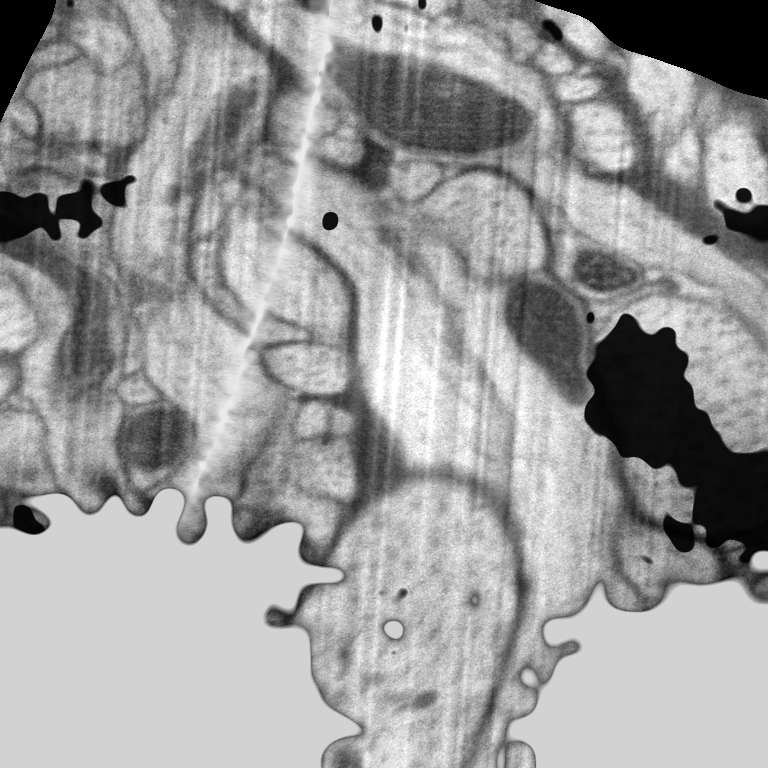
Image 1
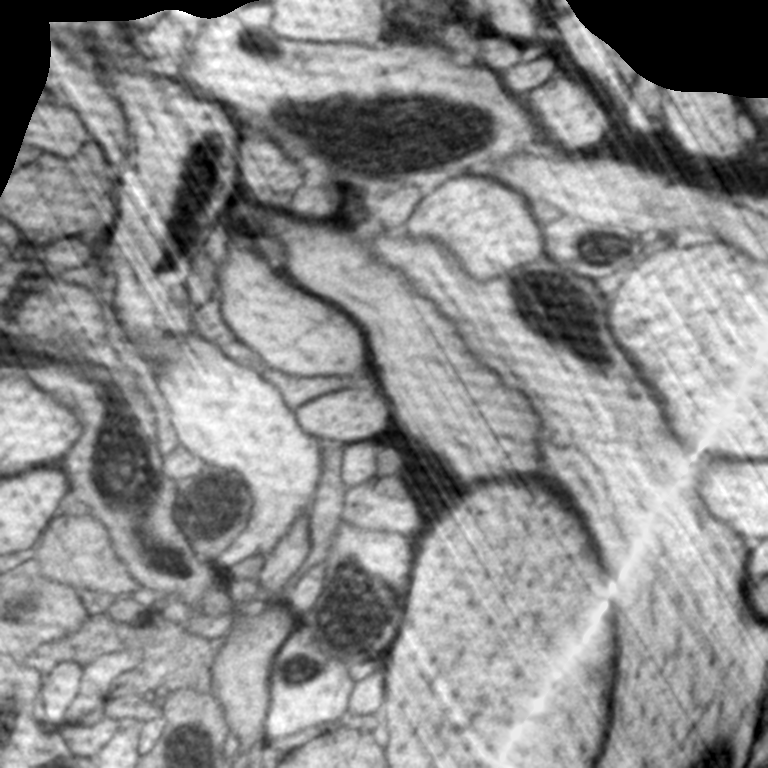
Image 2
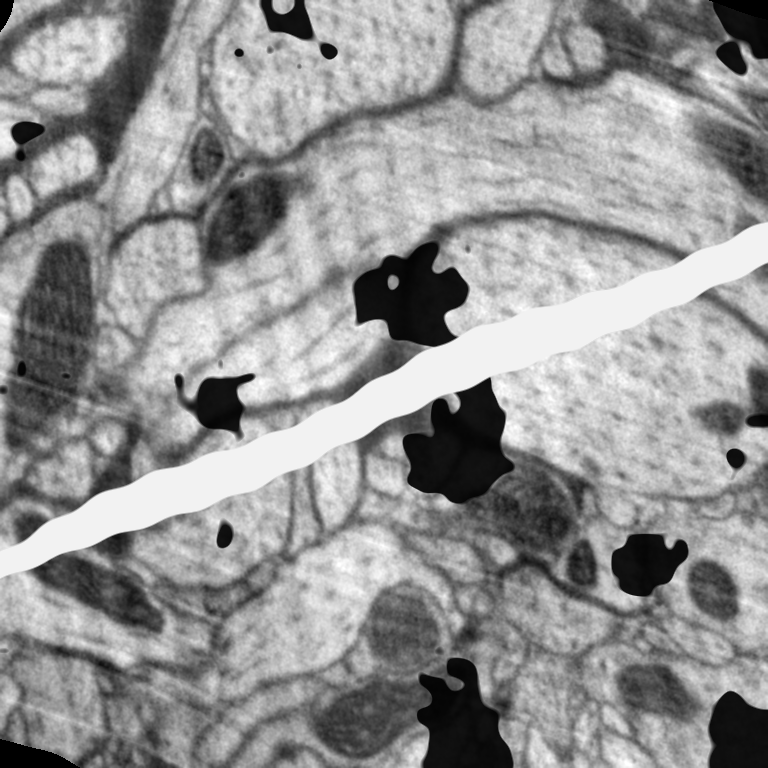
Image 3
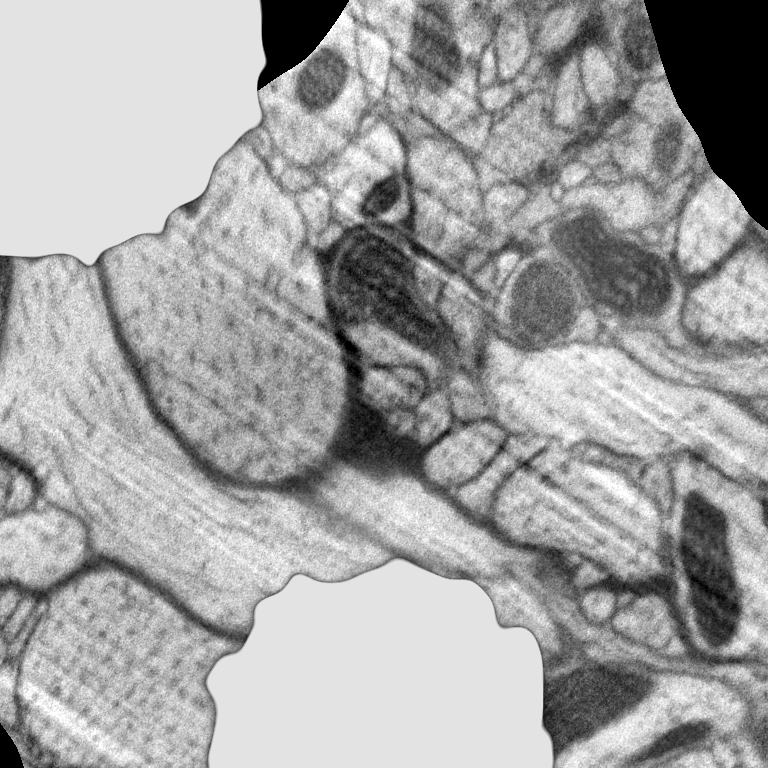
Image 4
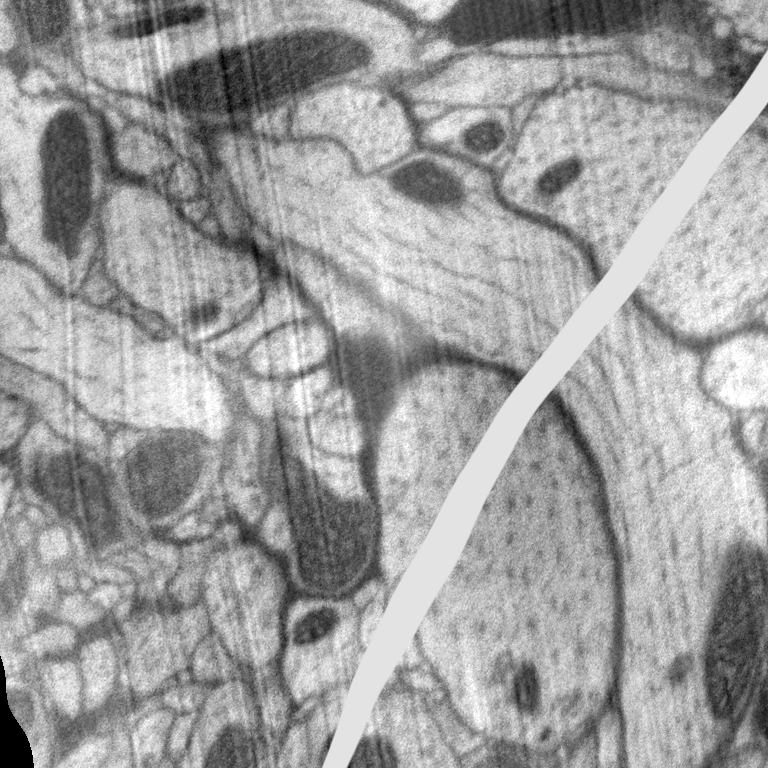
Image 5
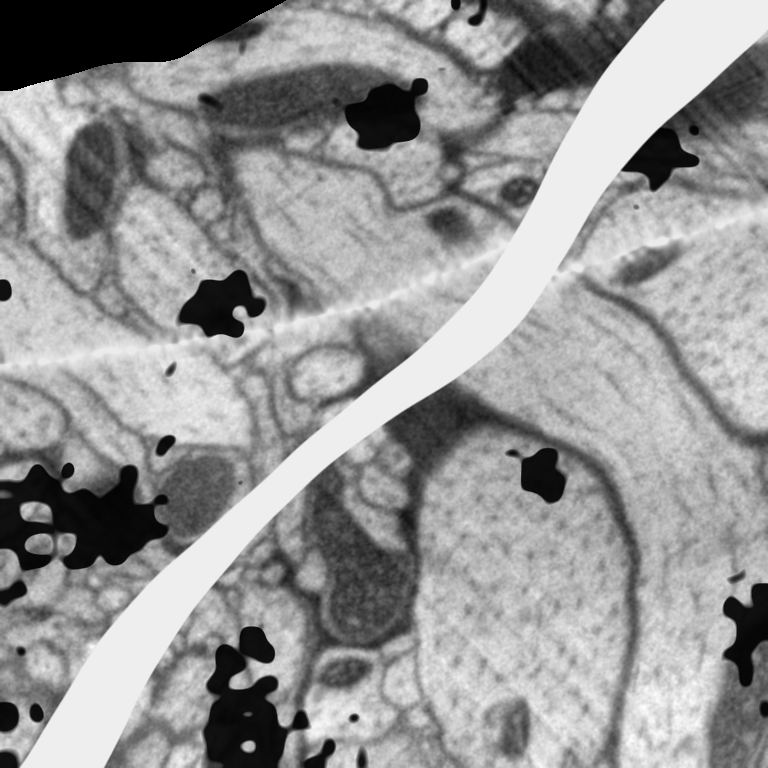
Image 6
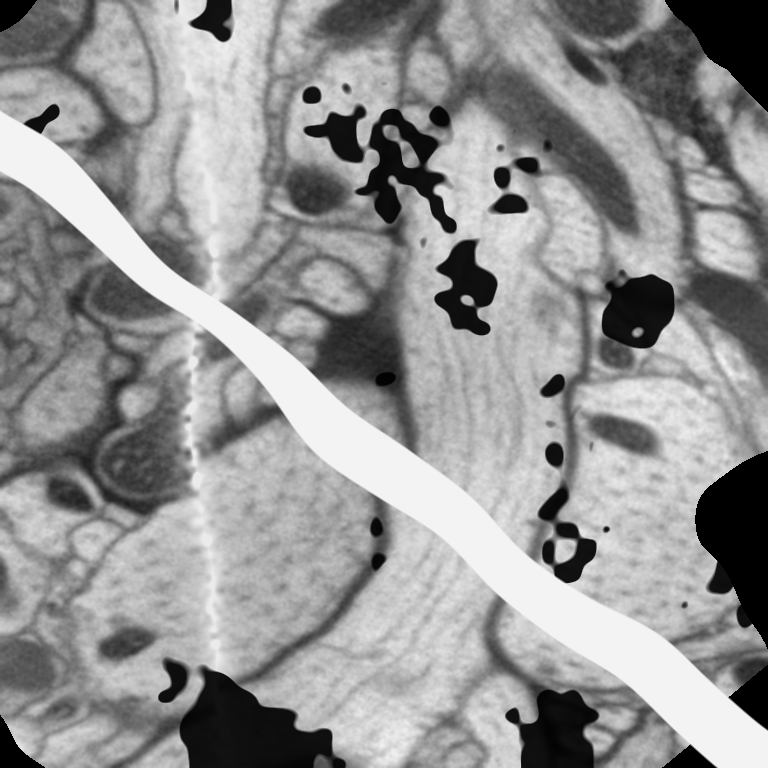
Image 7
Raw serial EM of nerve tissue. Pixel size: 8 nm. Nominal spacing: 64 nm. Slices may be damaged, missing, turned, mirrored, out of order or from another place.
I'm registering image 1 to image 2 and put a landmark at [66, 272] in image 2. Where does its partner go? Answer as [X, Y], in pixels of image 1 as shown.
[76, 175]

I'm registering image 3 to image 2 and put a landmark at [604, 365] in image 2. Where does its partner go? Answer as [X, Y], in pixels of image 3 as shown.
[315, 171]

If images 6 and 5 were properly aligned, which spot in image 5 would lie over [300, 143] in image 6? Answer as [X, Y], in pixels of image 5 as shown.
[269, 117]

